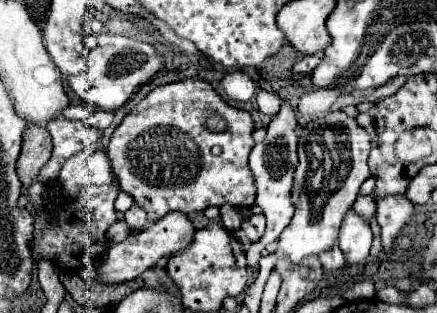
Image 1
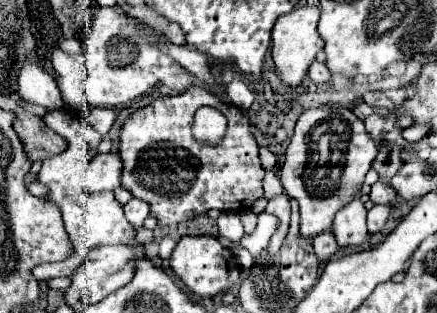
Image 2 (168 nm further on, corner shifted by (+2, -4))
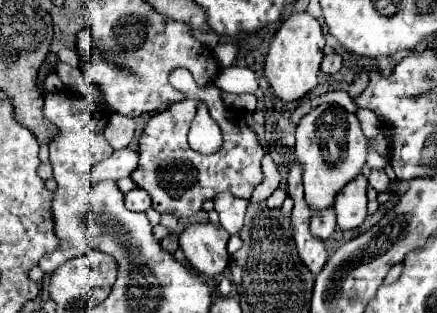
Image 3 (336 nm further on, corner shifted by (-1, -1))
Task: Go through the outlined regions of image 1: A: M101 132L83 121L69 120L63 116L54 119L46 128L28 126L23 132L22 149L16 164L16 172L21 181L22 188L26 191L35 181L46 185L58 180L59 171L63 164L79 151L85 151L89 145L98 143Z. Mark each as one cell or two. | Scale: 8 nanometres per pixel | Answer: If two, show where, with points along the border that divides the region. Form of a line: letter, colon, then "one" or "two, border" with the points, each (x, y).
A: two, border (46, 127), (51, 137), (52, 150), (50, 157), (38, 172), (38, 180)

